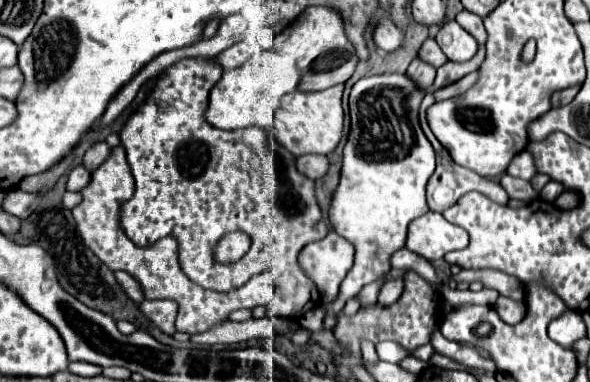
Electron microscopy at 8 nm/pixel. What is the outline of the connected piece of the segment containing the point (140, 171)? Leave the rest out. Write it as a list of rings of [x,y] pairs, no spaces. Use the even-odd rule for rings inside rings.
[[[184,59],[172,67],[168,67],[160,79],[158,79],[158,85],[154,89],[154,93],[150,93],[148,97],[148,103],[144,103],[130,119],[128,123],[124,125],[124,129],[120,131],[120,141],[124,143],[126,147],[126,159],[128,159],[128,165],[132,169],[132,175],[134,175],[134,183],[136,183],[136,191],[132,195],[130,201],[126,201],[122,205],[122,229],[124,233],[134,241],[134,245],[154,245],[158,243],[160,239],[164,237],[174,237],[178,241],[178,261],[180,261],[180,267],[182,271],[188,275],[190,281],[198,283],[200,287],[204,289],[212,289],[212,291],[232,291],[232,289],[238,289],[242,287],[248,279],[252,279],[254,275],[260,275],[264,271],[272,271],[274,273],[274,283],[276,283],[276,289],[274,289],[274,303],[270,305],[270,319],[278,319],[278,317],[288,317],[288,319],[300,319],[306,311],[318,307],[318,301],[320,301],[320,291],[316,287],[316,283],[312,283],[312,279],[304,273],[304,269],[300,267],[298,263],[298,255],[300,251],[310,243],[314,241],[314,237],[326,237],[328,235],[328,223],[324,221],[322,217],[322,211],[320,211],[320,205],[316,201],[316,183],[312,179],[308,179],[306,175],[302,175],[300,171],[296,171],[296,185],[286,185],[286,195],[282,193],[282,187],[280,187],[280,181],[276,179],[276,171],[274,171],[274,159],[272,159],[272,151],[270,151],[270,143],[268,143],[268,131],[266,129],[260,129],[260,127],[250,127],[250,129],[238,129],[238,131],[222,131],[214,125],[210,125],[206,121],[206,109],[208,109],[208,91],[212,89],[212,85],[220,79],[222,75],[222,69],[212,63],[210,59]],[[248,169],[250,169],[250,175],[254,173],[254,183],[248,183]],[[232,231],[244,231],[250,235],[252,239],[252,247],[250,251],[238,259],[236,263],[218,263],[212,255],[212,249],[216,247],[216,243],[222,239],[222,235],[226,233],[232,233]]]

